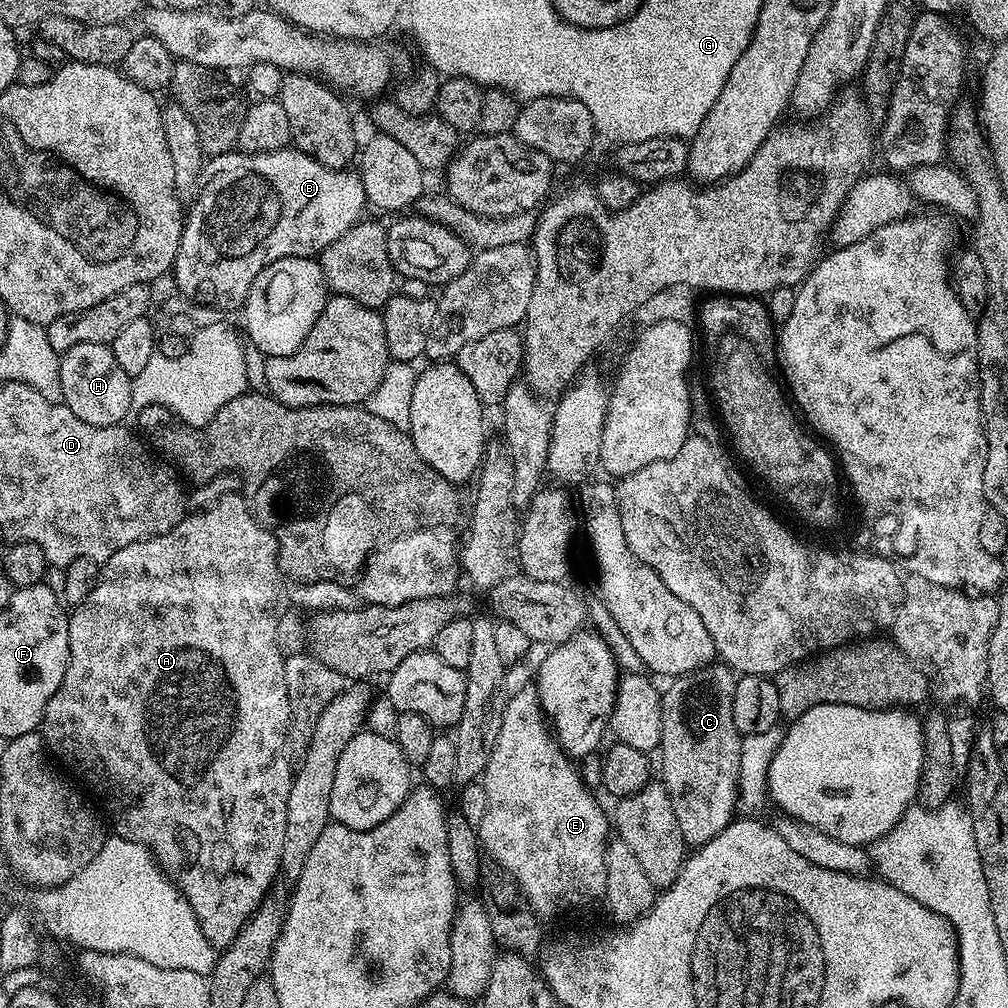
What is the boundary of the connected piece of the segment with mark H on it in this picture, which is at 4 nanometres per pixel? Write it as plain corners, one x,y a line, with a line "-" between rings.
82,342
73,349
66,350
60,358
60,377
62,378
60,400
71,412
78,414
78,418
82,418
82,422
90,422
90,426
120,426
129,419
133,377
128,376
126,370
122,370
122,366
118,366
109,345

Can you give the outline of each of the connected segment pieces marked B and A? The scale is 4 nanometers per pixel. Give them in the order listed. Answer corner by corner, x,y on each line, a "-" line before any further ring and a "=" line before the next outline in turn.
294,146
273,152
233,150
211,157
203,167
202,183
195,196
192,209
189,207
186,212
184,239
176,255
176,288
182,295
220,312
243,309
254,278
266,266
282,258
319,257
330,242
342,238
346,230
358,223
366,209
364,187
355,171
327,168
=
240,494
227,496
208,508
193,511
166,534
122,546
122,550
103,561
98,586
94,586
92,593
71,609
66,674
54,698
46,702
38,729
44,737
47,751
55,759
57,756
66,767
72,768
73,774
81,780
79,783
100,799
101,806
112,819
111,831
152,851
152,857
161,870
186,898
190,910
194,910
198,926
202,926
202,934
206,934
208,941
218,950
234,942
268,889
277,881
276,872
278,876
281,871
280,859
286,838
286,802
290,798
294,764
286,751
288,725
292,722
284,677
286,658
278,650
276,637
276,595
280,592
282,579
278,554
275,535
255,520
247,499

